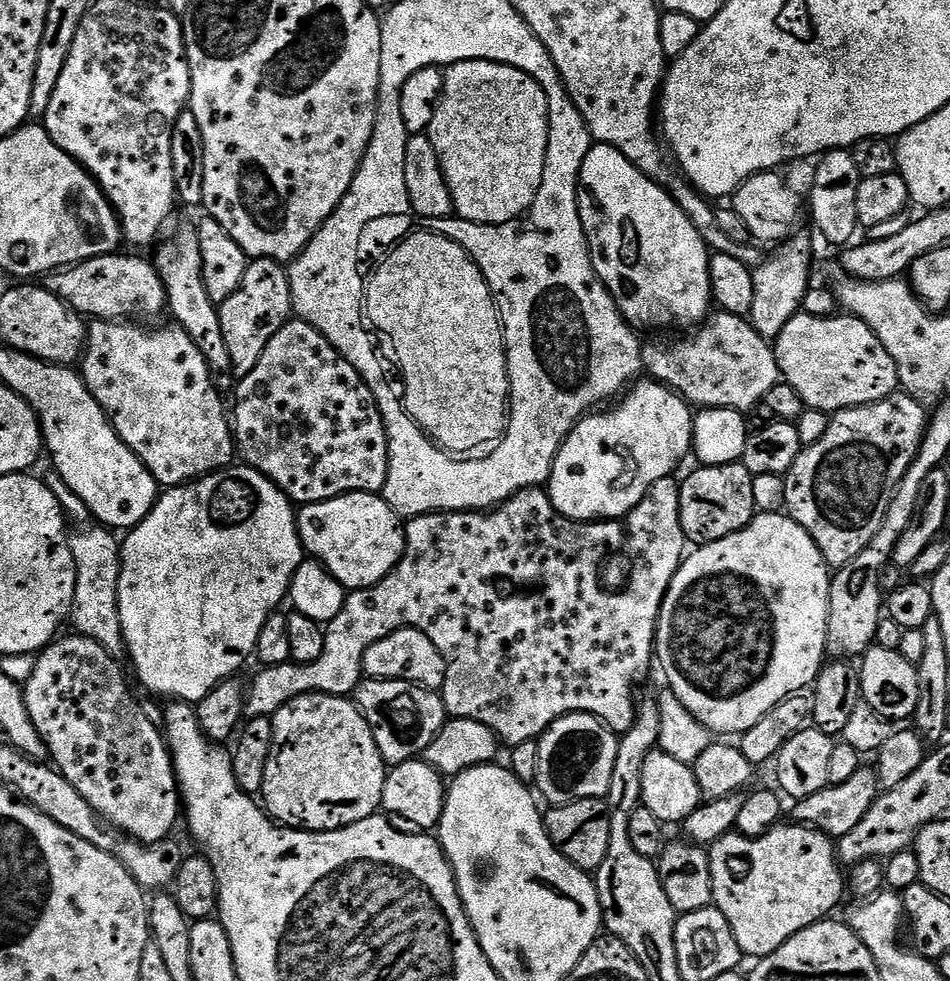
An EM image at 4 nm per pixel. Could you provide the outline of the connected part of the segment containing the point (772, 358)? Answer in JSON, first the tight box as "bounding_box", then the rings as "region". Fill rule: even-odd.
{"bounding_box":[640,310,781,414],"region":[[[716,310],[703,326],[697,327],[691,334],[681,336],[684,336],[681,340],[652,340],[649,344],[647,341],[640,349],[640,363],[651,379],[680,393],[689,405],[697,409],[729,408],[748,414],[755,404],[763,405],[766,394],[770,394],[770,390],[781,383],[775,347],[762,334],[758,334],[758,330],[754,330],[752,323],[743,316],[729,316],[727,312]]]}

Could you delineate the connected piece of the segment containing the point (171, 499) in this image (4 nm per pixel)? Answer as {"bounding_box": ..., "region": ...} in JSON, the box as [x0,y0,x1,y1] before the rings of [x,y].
{"bounding_box":[117,466,306,705],"region":[[[237,466],[229,467],[227,470],[221,471],[219,475],[213,474],[211,476],[203,476],[200,480],[194,480],[190,484],[185,484],[178,488],[169,488],[157,499],[155,507],[152,508],[148,517],[146,517],[141,524],[137,524],[135,528],[131,529],[127,533],[128,536],[123,537],[122,547],[120,549],[121,554],[121,580],[118,582],[118,594],[117,594],[117,604],[118,610],[121,614],[122,628],[124,630],[125,644],[128,647],[128,655],[130,657],[130,664],[136,667],[136,676],[153,692],[156,696],[169,696],[167,699],[172,702],[183,702],[185,704],[197,705],[201,700],[205,700],[210,694],[210,690],[217,688],[222,681],[231,680],[237,675],[236,671],[243,666],[244,663],[249,659],[253,659],[254,653],[256,651],[256,643],[258,642],[258,634],[262,630],[262,626],[266,626],[266,618],[270,618],[272,613],[277,611],[281,607],[280,603],[285,603],[286,597],[289,595],[292,579],[294,574],[298,570],[298,566],[304,563],[306,559],[306,553],[304,550],[304,543],[300,540],[300,526],[298,523],[298,512],[294,507],[291,500],[289,500],[288,495],[284,493],[277,485],[274,483],[269,476],[264,476],[259,472],[257,468],[249,468],[247,466]]]}

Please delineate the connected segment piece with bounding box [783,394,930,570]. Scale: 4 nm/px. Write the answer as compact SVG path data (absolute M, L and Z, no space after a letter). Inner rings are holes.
M907 394L887 396L885 400L879 400L873 404L863 404L857 408L844 408L841 412L835 413L829 419L826 434L822 434L822 438L818 442L807 445L801 451L800 457L794 462L792 469L786 473L786 479L783 483L785 482L784 500L788 503L788 508L786 508L787 515L801 524L806 530L806 534L810 534L810 538L816 543L822 555L824 555L825 562L833 569L839 570L845 564L850 563L852 559L857 558L858 555L866 550L866 546L869 546L870 540L874 538L874 534L878 533L878 528L882 526L883 519L886 518L886 512L890 508L891 499L894 498L895 492L899 488L899 483L902 482L906 472L910 470L910 466L919 452L920 443L923 442L925 428L929 423L929 417L925 405L921 404L915 396L909 396Z

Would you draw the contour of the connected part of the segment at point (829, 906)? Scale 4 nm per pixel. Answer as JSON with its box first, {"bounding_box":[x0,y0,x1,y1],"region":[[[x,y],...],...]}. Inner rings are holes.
{"bounding_box":[707,822,846,958],"region":[[[781,822],[775,828],[770,829],[769,832],[762,834],[758,838],[741,836],[739,832],[733,830],[727,836],[718,838],[718,842],[714,842],[707,849],[707,853],[708,861],[710,862],[710,874],[712,875],[713,905],[724,915],[726,922],[730,922],[730,930],[734,934],[740,951],[745,957],[763,958],[774,950],[778,950],[778,946],[785,944],[794,934],[806,930],[806,926],[817,924],[820,920],[831,917],[835,913],[832,911],[839,906],[840,899],[846,896],[846,876],[844,872],[840,873],[842,865],[838,859],[837,845],[834,843],[833,837],[828,836],[825,832],[821,832],[819,828],[810,828],[795,822]]]}

